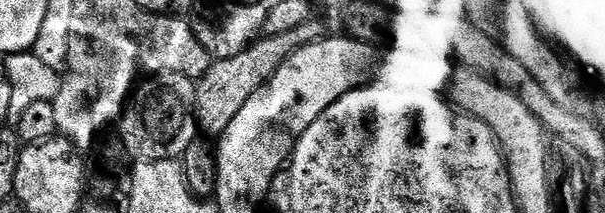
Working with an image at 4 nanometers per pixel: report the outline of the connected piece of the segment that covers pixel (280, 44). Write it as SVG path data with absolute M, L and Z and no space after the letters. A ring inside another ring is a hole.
M310 21L299 25L299 29L291 29L291 33L279 33L278 35L265 35L253 43L243 53L235 57L216 60L210 66L209 72L203 78L196 80L197 96L197 125L200 134L205 137L219 137L224 133L231 121L235 121L235 115L267 81L277 72L285 62L301 47L309 43L318 43L326 38L325 27L318 21Z

